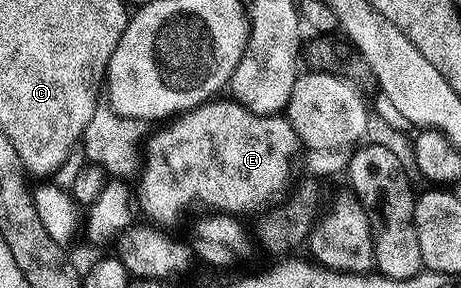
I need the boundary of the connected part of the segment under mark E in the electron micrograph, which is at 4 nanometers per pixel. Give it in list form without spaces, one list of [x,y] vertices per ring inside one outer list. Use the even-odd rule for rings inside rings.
[[[211,99],[205,105],[181,114],[169,122],[171,125],[168,129],[153,132],[145,142],[146,166],[142,169],[138,185],[136,183],[136,201],[148,216],[158,220],[155,222],[159,226],[170,227],[177,219],[178,212],[194,200],[211,205],[211,210],[231,215],[243,215],[249,209],[261,210],[270,197],[270,185],[286,181],[290,177],[290,160],[293,159],[294,152],[295,157],[299,152],[300,142],[285,116],[260,115],[248,111],[239,101],[218,100],[222,99]]]

